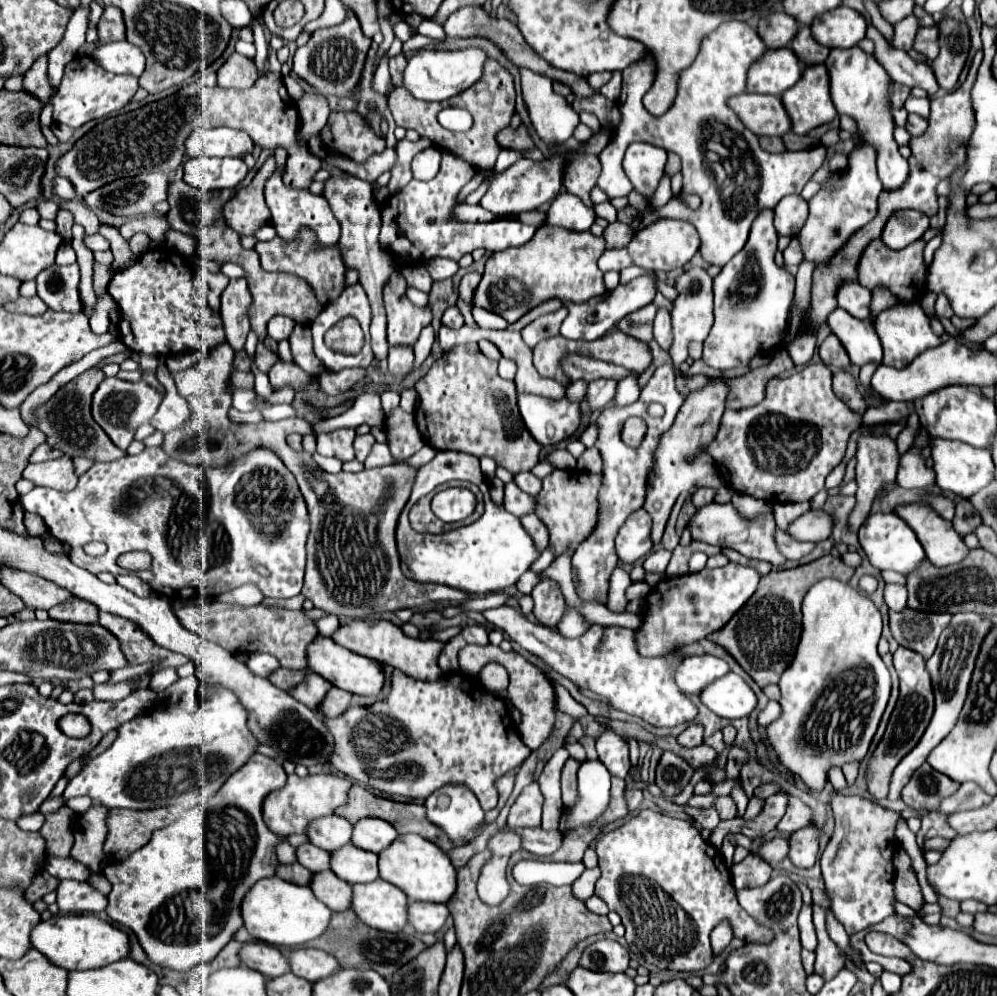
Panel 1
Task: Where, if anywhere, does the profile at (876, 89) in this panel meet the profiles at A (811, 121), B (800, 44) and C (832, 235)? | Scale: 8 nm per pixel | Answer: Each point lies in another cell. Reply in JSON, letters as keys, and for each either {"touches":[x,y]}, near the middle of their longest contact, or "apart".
{"A":{"touches":[829,90]},"B":{"touches":[827,57]},"C":{"touches":[875,163]}}

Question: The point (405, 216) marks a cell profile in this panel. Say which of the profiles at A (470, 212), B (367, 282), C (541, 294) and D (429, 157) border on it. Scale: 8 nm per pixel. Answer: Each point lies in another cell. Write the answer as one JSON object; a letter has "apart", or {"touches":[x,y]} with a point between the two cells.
{"A":{"touches":[469,221]},"B":{"touches":[380,226]},"C":{"touches":[517,246]},"D":{"touches":[436,174]}}

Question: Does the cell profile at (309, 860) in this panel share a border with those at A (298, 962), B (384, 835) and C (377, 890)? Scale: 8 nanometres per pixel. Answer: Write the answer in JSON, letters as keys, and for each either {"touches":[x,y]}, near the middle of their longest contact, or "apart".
{"A":"apart","B":"apart","C":"apart"}

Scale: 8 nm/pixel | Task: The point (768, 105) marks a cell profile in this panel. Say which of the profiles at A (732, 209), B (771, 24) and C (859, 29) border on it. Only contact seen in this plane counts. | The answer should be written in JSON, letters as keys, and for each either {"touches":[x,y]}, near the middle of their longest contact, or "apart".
{"A":{"touches":[737,115]},"B":"apart","C":"apart"}

